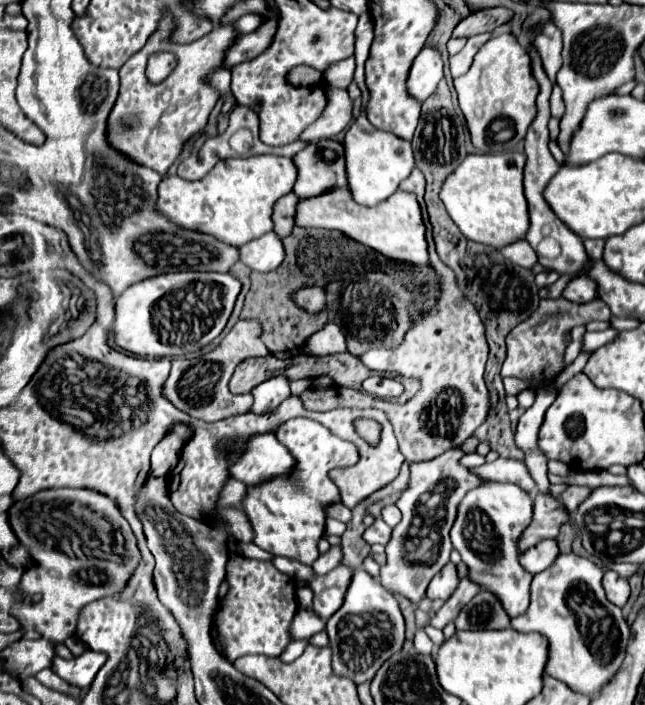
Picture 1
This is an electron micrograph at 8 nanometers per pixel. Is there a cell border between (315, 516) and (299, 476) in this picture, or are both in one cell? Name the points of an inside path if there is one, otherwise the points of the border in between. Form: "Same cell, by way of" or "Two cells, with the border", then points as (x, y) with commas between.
Same cell, by way of (312, 514)

